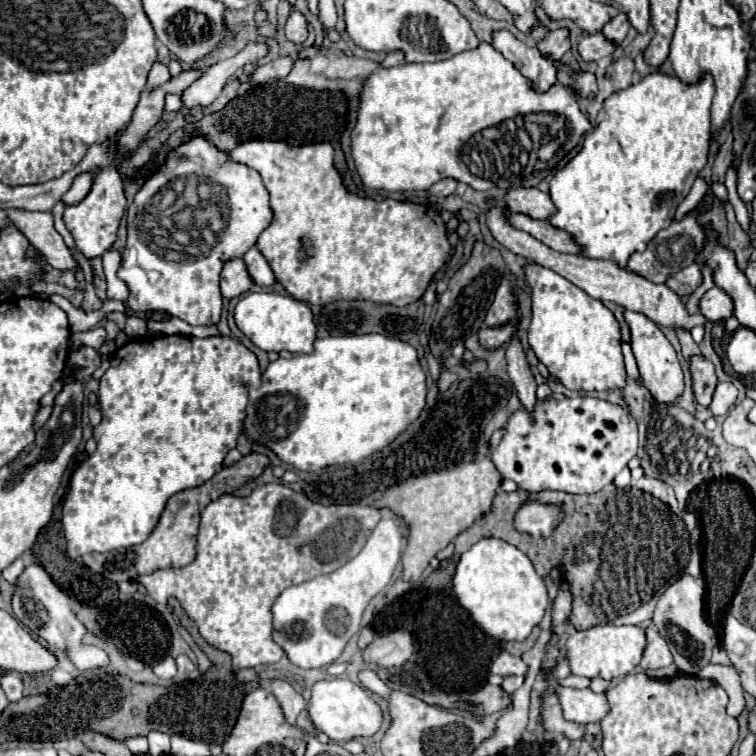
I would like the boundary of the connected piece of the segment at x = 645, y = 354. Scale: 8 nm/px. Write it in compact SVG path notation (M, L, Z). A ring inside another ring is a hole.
M625 311L625 319L631 329L631 347L633 347L633 355L637 359L639 373L641 373L645 387L651 391L651 395L659 403L675 403L677 397L683 393L683 371L677 361L677 353L675 353L673 345L667 341L663 331L645 315Z

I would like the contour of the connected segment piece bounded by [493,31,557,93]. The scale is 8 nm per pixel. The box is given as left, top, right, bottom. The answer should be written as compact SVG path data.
M497 31L493 37L493 47L507 61L511 61L513 67L521 71L521 75L525 75L531 81L531 87L535 91L543 93L557 83L557 69L553 67L553 63L541 57L541 53L535 47L515 39L509 31Z

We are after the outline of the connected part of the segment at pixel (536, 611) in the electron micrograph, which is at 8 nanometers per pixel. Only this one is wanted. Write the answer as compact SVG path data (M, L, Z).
M485 537L473 543L457 561L453 575L453 593L475 623L499 641L523 641L539 625L549 605L545 581L537 575L529 557L503 539Z

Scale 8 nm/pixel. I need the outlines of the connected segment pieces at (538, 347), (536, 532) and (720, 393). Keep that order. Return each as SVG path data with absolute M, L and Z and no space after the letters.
M527 263L523 271L533 301L529 345L537 359L567 389L621 389L627 373L621 353L621 327L615 315L601 301L591 299L587 293L579 293L577 285L571 285L571 281L551 269L545 269L537 263Z
M527 499L513 515L513 527L519 533L531 537L549 537L553 529L561 523L563 511L557 505L537 503L535 499Z
M717 383L709 409L715 417L725 415L729 411L729 407L735 405L735 399L737 399L737 389L733 383Z

